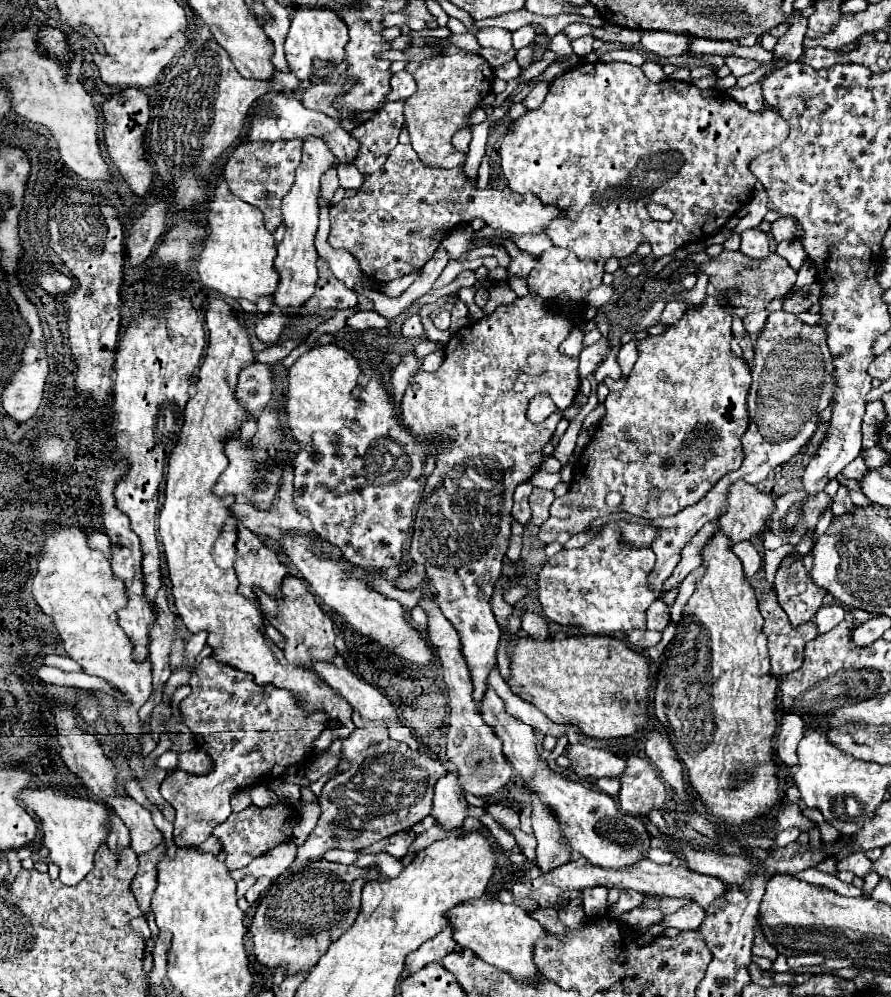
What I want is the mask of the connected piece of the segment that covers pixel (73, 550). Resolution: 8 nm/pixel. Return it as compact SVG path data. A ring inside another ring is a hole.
M59 529L55 531L51 537L47 537L47 541L43 543L43 551L41 557L43 561L39 561L41 565L37 565L37 575L33 579L33 597L37 601L37 605L43 609L43 613L51 615L63 647L67 651L67 655L77 661L85 673L89 675L97 675L105 681L109 681L111 685L115 685L129 701L131 707L125 705L117 705L117 711L113 713L113 717L123 725L125 733L139 739L143 733L149 733L149 723L141 723L137 717L137 711L141 709L141 705L149 699L151 695L151 663L137 663L131 659L131 651L133 651L133 643L131 639L125 635L125 631L119 627L119 617L117 611L127 603L127 595L125 595L125 585L123 581L119 581L113 573L111 573L111 565L109 561L103 557L103 553L91 549L87 545L87 537L75 529Z

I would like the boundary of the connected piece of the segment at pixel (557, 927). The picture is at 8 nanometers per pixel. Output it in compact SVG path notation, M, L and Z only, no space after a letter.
M554 908L537 909L533 915L533 919L539 923L545 923L545 929L551 933L562 933L567 928L559 921L558 912Z

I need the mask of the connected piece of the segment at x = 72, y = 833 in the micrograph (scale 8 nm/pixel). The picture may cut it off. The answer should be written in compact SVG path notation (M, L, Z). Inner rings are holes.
M29 789L21 793L21 801L41 819L43 845L49 849L49 859L59 865L63 885L77 885L93 869L99 847L111 833L111 807L95 799L77 799L53 789Z

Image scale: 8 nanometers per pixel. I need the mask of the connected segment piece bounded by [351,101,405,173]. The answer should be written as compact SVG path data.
M387 101L373 119L357 125L351 135L361 141L359 157L355 159L355 167L361 173L375 173L397 145L399 131L405 123L403 115L405 101Z

